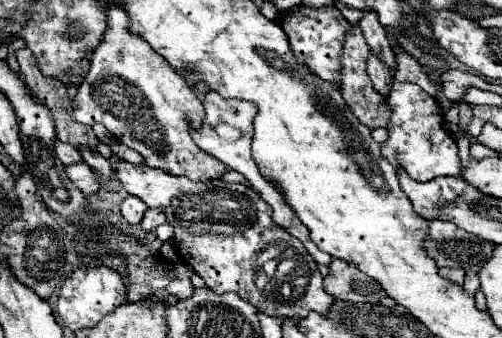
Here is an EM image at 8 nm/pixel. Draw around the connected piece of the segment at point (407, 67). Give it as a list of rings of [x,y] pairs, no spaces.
[[[395,45],[393,46],[393,51],[397,52],[397,60],[399,60],[397,62],[397,70],[393,74],[395,82],[413,82],[413,84],[421,86],[429,96],[433,96],[437,100],[437,94],[443,88],[427,78],[427,74],[423,72],[423,66],[413,56],[409,56],[407,52],[403,52],[400,47]]]

